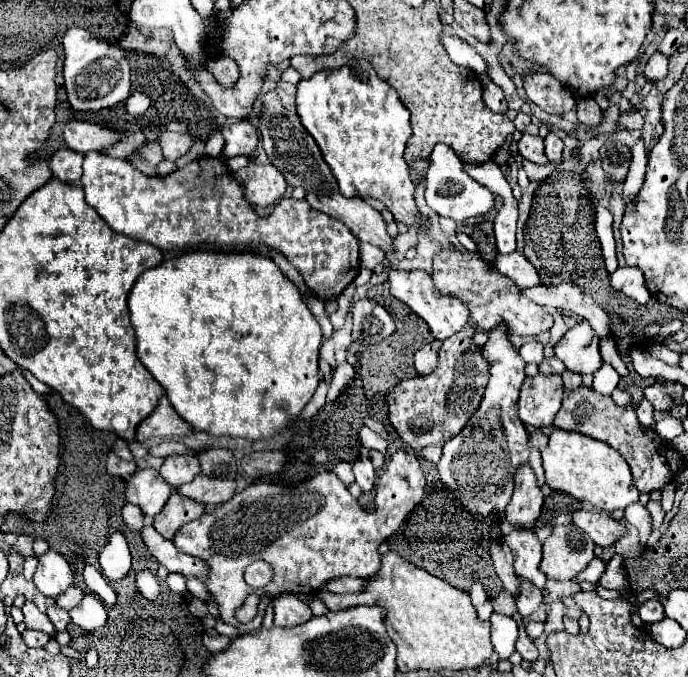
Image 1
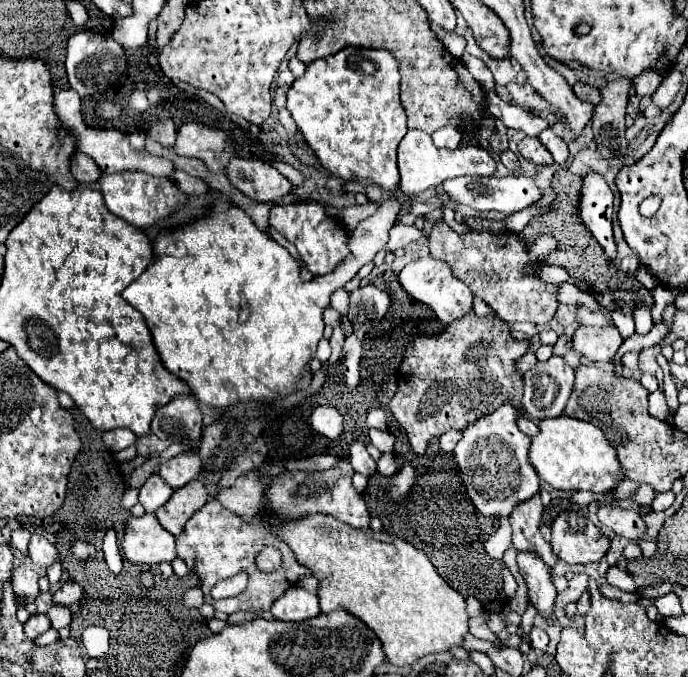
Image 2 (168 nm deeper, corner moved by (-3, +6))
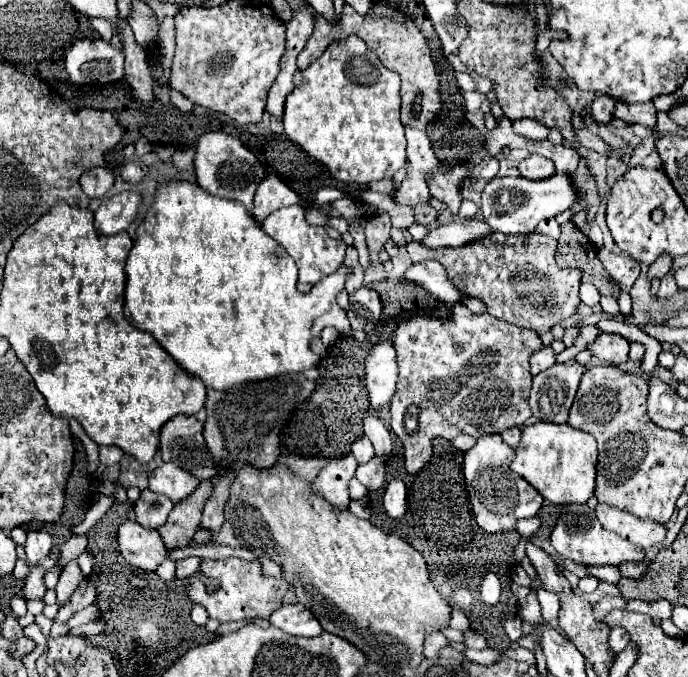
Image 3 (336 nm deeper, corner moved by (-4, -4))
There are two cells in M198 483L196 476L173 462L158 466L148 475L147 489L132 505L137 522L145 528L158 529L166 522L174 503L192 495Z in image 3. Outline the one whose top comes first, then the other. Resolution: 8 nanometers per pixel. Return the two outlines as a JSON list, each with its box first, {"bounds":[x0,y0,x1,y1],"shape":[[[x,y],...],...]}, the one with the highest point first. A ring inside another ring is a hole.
[{"bounds":[147,462,200,503],"shape":[[[168,462],[158,466],[148,475],[147,489],[167,496],[173,503],[178,503],[192,495],[198,483],[200,480],[197,480],[190,471],[173,462]]]},{"bounds":[132,489,174,529],"shape":[[[150,489],[141,492],[140,497],[132,505],[136,520],[145,528],[158,529],[166,522],[174,503],[167,496],[152,492]]]}]

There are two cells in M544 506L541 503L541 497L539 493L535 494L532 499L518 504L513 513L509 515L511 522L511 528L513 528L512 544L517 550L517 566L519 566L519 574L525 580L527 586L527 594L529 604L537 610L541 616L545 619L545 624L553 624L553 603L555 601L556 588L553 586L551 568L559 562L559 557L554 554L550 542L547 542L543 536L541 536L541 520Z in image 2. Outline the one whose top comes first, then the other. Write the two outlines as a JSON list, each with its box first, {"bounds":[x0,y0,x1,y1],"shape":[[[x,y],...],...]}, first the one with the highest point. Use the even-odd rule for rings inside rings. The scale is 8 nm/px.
[{"bounds":[509,493,559,569],"shape":[[[539,493],[532,499],[518,504],[509,515],[513,528],[512,544],[519,551],[535,554],[549,569],[553,568],[559,557],[554,554],[550,542],[541,536],[541,520],[544,506]]]},{"bounds":[517,551,556,624],"shape":[[[519,551],[517,554],[519,574],[525,580],[529,604],[545,619],[545,624],[553,624],[553,603],[556,588],[553,586],[551,569],[544,565],[535,554]]]}]

